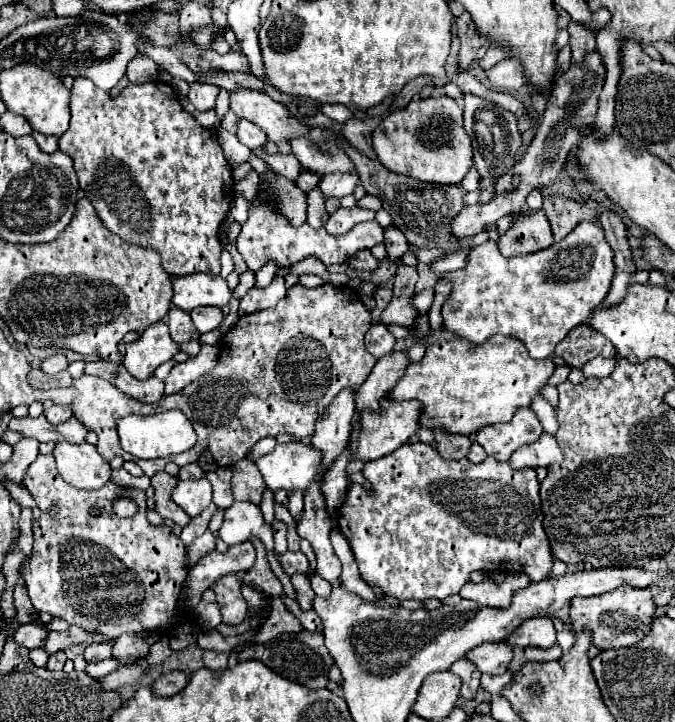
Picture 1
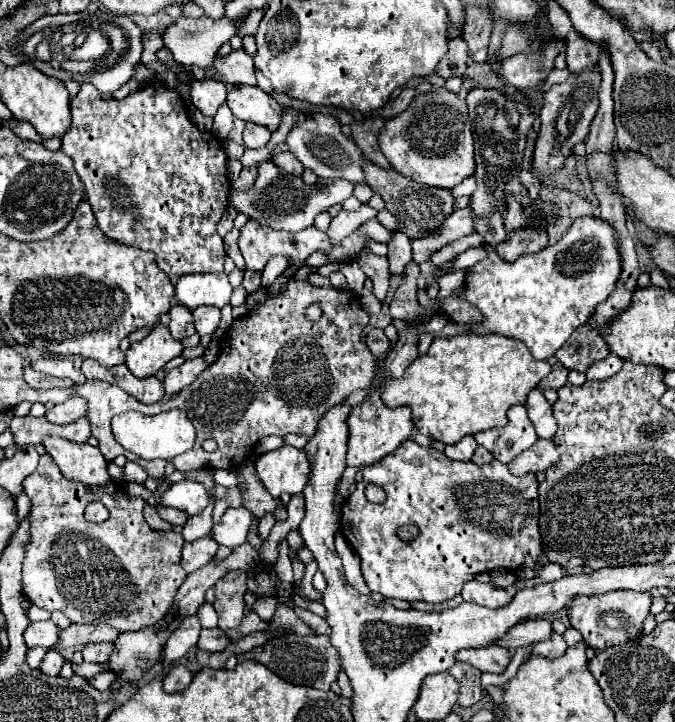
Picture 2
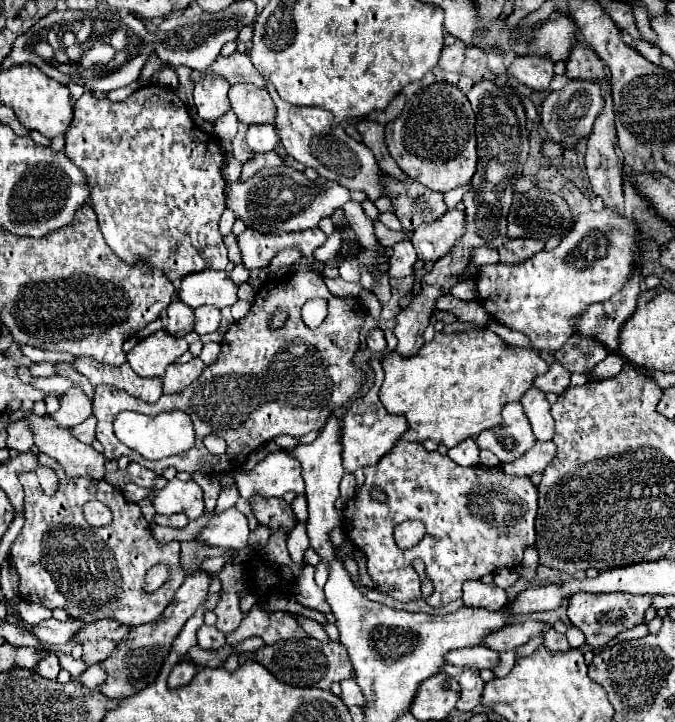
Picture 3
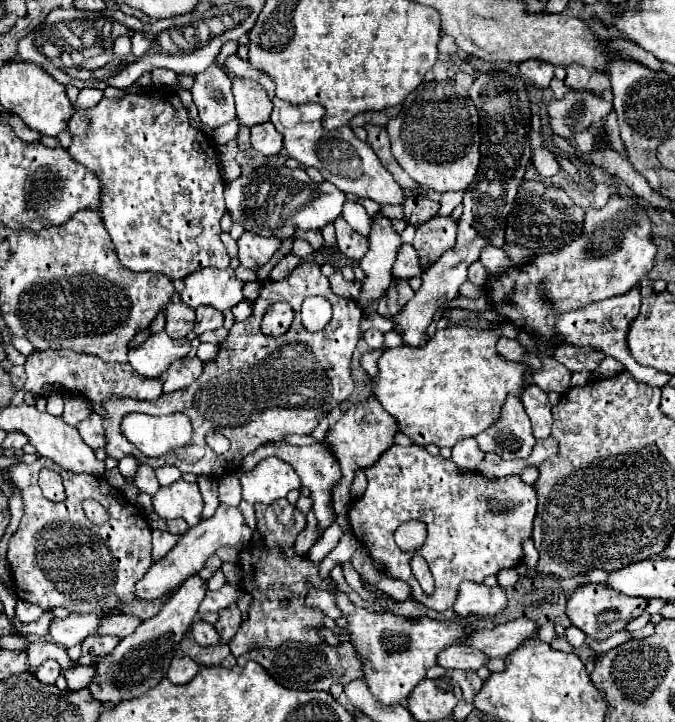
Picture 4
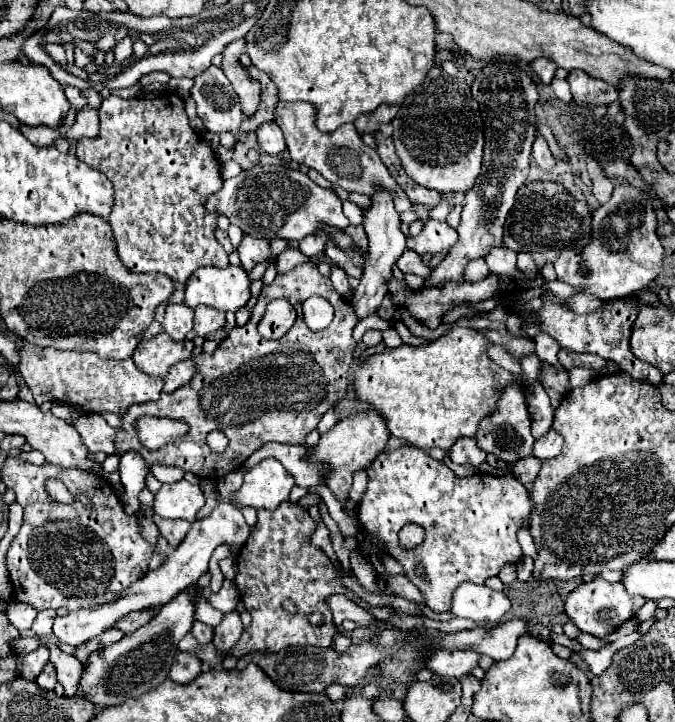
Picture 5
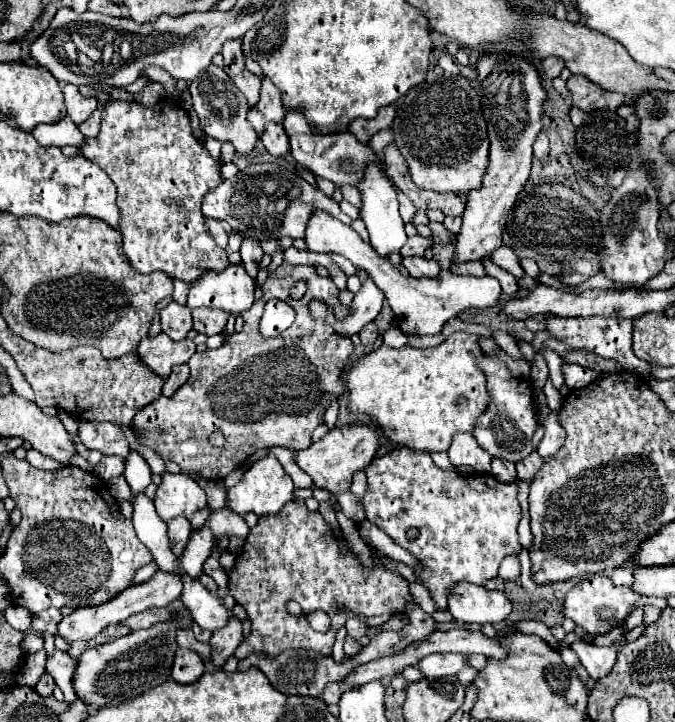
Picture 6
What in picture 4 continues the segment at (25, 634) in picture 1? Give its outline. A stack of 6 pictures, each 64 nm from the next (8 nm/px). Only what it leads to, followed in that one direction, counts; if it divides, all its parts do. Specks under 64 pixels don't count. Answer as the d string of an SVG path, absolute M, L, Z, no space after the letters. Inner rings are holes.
M106 610L102 614L70 614L68 618L60 620L54 618L48 626L48 636L52 638L52 642L56 642L58 646L70 648L74 644L80 644L86 636L94 634L100 620L104 616L110 616L112 612Z

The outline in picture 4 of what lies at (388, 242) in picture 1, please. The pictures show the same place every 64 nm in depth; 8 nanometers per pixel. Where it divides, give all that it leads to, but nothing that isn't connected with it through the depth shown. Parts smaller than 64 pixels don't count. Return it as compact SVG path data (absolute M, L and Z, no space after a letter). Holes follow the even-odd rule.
M402 244L398 250L398 256L396 256L396 262L392 266L392 276L402 278L402 280L410 280L420 274L422 274L422 270L418 266L418 254L414 252L412 244Z

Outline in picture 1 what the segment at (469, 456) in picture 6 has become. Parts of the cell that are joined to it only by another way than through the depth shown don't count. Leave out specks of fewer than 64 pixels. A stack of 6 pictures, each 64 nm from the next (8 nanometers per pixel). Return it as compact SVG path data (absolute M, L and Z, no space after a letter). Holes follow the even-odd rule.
M434 428L432 434L434 434L434 442L436 442L434 448L442 458L446 458L446 460L462 460L462 458L466 458L468 448L472 444L468 436L448 434L448 432L438 430L438 428Z

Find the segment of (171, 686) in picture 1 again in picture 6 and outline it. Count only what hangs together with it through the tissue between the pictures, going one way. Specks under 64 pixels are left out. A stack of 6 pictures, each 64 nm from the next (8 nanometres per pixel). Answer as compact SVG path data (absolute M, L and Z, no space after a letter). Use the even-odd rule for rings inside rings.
M180 648L176 652L174 666L172 666L172 678L178 684L190 684L190 682L198 680L202 676L202 672L204 672L204 662L196 652L186 650L186 648Z

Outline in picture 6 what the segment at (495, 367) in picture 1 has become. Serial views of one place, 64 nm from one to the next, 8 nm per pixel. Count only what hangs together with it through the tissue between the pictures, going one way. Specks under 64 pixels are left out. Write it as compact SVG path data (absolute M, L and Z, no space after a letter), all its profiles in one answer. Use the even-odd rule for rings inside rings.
M456 332L448 336L440 346L418 350L410 346L388 348L380 346L378 350L362 356L346 374L346 386L350 388L350 404L352 412L364 412L374 418L382 430L382 434L396 442L398 446L406 446L412 450L424 452L440 452L448 450L452 438L460 432L472 432L476 418L488 408L490 394L486 388L486 374L478 366L478 358L484 358L484 352L478 344L478 336Z

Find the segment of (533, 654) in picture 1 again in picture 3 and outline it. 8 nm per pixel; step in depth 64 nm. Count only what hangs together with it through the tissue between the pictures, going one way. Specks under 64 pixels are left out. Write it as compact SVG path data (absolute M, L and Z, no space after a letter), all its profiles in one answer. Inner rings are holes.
M548 628L544 632L544 646L550 652L566 652L566 650L570 650L570 644L568 644L566 636L564 634L558 634L554 628Z

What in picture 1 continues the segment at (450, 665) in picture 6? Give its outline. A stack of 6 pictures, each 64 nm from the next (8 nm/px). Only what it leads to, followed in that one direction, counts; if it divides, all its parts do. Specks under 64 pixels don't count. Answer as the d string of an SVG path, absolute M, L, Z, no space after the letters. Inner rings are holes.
M486 642L486 644L480 644L478 648L470 650L466 654L466 658L472 660L480 672L504 674L506 666L512 660L512 654L514 654L514 646L512 644L506 644L506 642L490 644L490 642Z

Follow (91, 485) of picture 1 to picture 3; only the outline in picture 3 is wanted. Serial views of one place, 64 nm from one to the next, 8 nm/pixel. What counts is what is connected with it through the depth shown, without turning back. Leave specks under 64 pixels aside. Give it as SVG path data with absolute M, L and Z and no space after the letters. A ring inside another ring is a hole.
M16 410L16 412L10 414L10 422L18 420L18 418L24 418L24 416L26 416L26 418L30 420L30 424L32 424L34 438L36 438L34 442L36 442L36 446L40 448L40 452L52 456L52 458L64 468L66 476L90 476L90 478L94 478L94 480L104 480L104 474L106 474L106 468L104 468L106 458L104 458L104 454L100 454L98 450L94 450L94 448L88 446L88 444L78 442L74 436L70 436L68 428L56 424L48 414L40 418L40 416L34 416L32 412L20 412L20 410Z

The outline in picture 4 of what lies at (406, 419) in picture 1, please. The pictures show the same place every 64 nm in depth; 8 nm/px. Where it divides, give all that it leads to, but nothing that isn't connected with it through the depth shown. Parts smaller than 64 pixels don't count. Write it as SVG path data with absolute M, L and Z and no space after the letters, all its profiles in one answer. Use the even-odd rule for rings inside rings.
M382 346L382 348L378 348L378 350L372 350L370 352L367 352L363 354L361 357L360 363L361 366L373 377L378 376L378 366L377 366L377 360L378 358L383 354L385 347ZM370 396L364 402L352 404L346 414L340 418L340 422L336 422L328 434L326 434L326 442L330 444L332 452L336 454L340 468L342 468L342 480L340 484L334 488L334 510L338 514L346 514L346 508L350 504L350 484L352 484L352 476L358 468L366 468L372 466L394 442L394 436L398 434L398 422L386 412L382 410L382 404L376 400L376 396Z

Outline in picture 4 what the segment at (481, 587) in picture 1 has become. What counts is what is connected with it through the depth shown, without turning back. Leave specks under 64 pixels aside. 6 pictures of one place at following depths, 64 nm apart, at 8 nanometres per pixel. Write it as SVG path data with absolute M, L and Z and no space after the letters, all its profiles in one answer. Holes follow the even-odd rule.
M462 582L460 594L454 604L456 614L480 614L484 618L496 616L506 608L506 594L500 586L486 586L476 582Z

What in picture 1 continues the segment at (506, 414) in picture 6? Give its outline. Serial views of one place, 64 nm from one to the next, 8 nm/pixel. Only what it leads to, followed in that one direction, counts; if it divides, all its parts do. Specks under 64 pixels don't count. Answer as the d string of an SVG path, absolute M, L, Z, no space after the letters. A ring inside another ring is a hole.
M522 408L514 420L498 426L484 426L476 432L476 442L486 450L488 456L496 460L508 460L510 454L522 446L538 440L542 436L542 424L530 408Z

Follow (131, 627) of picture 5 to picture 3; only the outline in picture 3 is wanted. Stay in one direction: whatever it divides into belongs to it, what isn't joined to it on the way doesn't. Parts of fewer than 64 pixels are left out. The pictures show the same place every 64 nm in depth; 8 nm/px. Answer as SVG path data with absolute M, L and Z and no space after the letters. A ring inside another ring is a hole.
M96 620L94 624L84 624L74 636L72 636L72 644L84 644L90 640L100 640L100 638L108 638L108 640L122 640L126 636L128 628L118 624L116 620Z

